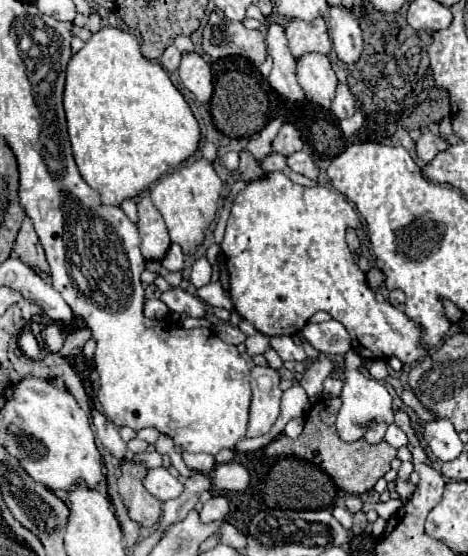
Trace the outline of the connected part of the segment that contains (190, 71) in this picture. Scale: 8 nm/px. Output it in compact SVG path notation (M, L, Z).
M191 53L191 55L183 55L177 71L183 85L197 97L197 101L207 105L213 95L211 67L197 53Z

